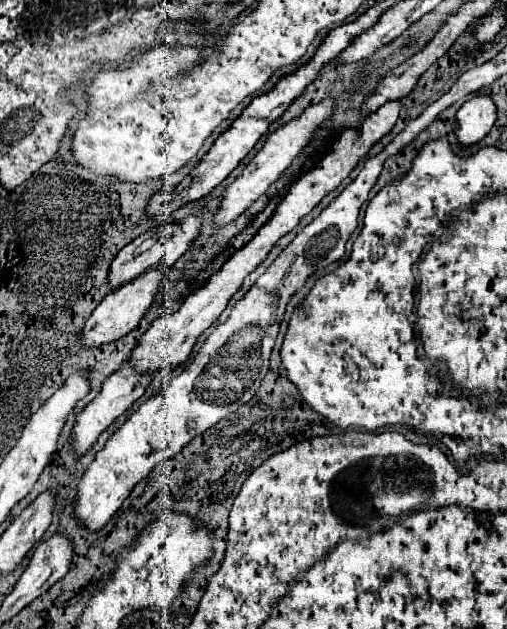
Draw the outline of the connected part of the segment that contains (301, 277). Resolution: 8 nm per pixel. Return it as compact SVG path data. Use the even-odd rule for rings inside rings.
M378 155L370 157L358 177L328 207L324 207L324 211L278 255L268 271L258 277L250 291L234 305L226 323L220 323L208 335L194 361L186 365L186 369L174 377L168 387L144 401L138 411L134 411L126 423L114 431L104 449L96 453L96 459L90 463L78 485L76 499L76 515L88 529L96 531L104 527L130 495L132 487L142 481L154 465L180 453L196 435L204 433L256 395L268 371L270 353L288 299L300 291L308 275L342 259L344 245L358 225L360 207L368 199L380 171L382 165L378 165Z

